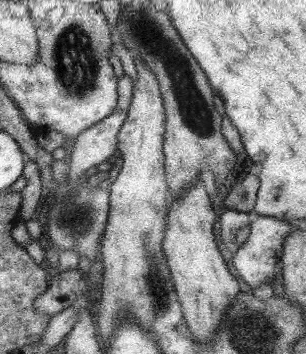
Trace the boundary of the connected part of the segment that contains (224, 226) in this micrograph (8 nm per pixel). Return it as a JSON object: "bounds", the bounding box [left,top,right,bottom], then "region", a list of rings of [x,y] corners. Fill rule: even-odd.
{"bounds":[218,210,249,254],"region":[[[226,210],[218,218],[222,246],[234,254],[249,235],[248,215],[242,211]]]}

